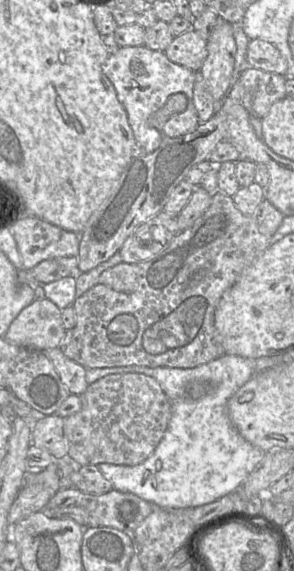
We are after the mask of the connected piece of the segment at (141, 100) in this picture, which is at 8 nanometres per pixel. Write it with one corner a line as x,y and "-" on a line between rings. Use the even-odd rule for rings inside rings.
145,45
120,47
115,54
109,55
103,64
103,72
114,85
118,99
127,111
138,152
152,153
165,138
182,136
200,124
193,103
195,72
170,61
163,51
152,50
-
175,93
186,95
186,109
172,116
163,127
151,127
148,124
150,116
160,110

